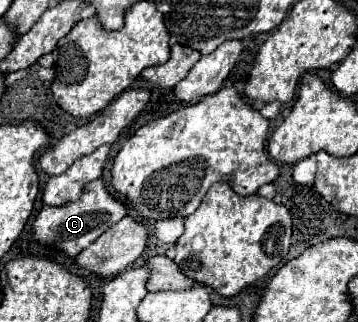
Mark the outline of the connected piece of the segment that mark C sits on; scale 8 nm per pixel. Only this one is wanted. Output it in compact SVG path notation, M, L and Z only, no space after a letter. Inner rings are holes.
M99 178L85 186L83 196L77 202L69 202L57 208L43 206L43 210L37 214L33 222L33 238L69 256L77 256L83 248L93 244L107 228L117 224L125 214L127 214L127 204L121 198L115 198L107 190L105 182Z

